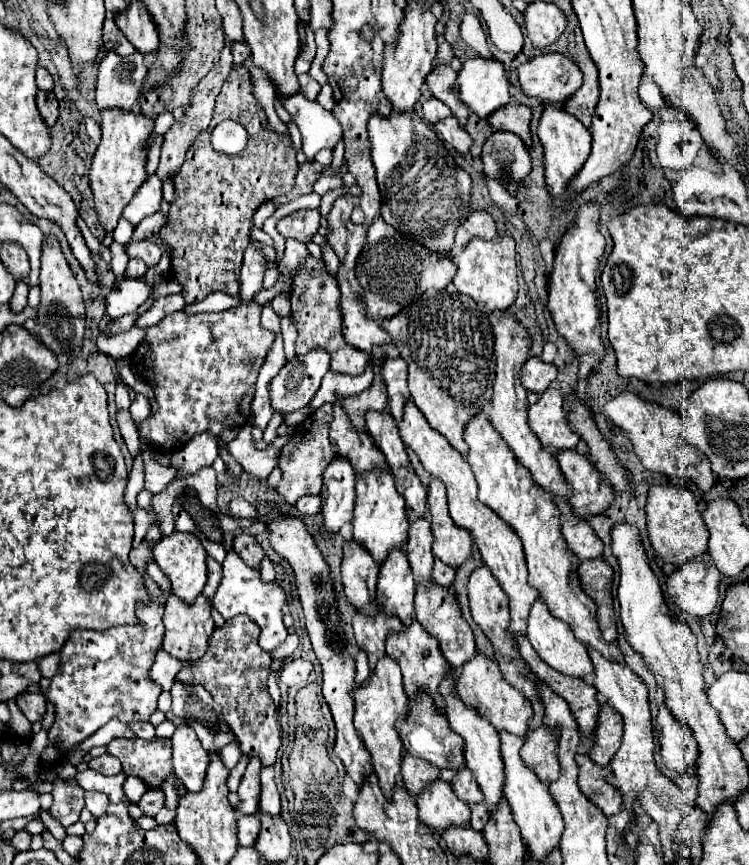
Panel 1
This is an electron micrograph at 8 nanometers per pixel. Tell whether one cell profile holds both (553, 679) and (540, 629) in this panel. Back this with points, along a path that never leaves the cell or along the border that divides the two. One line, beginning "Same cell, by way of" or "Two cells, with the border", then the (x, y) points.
Two cells, with the border (525, 635), (530, 641), (532, 648), (538, 653), (538, 656), (550, 668), (554, 668), (556, 672), (560, 672), (564, 676), (582, 679)

